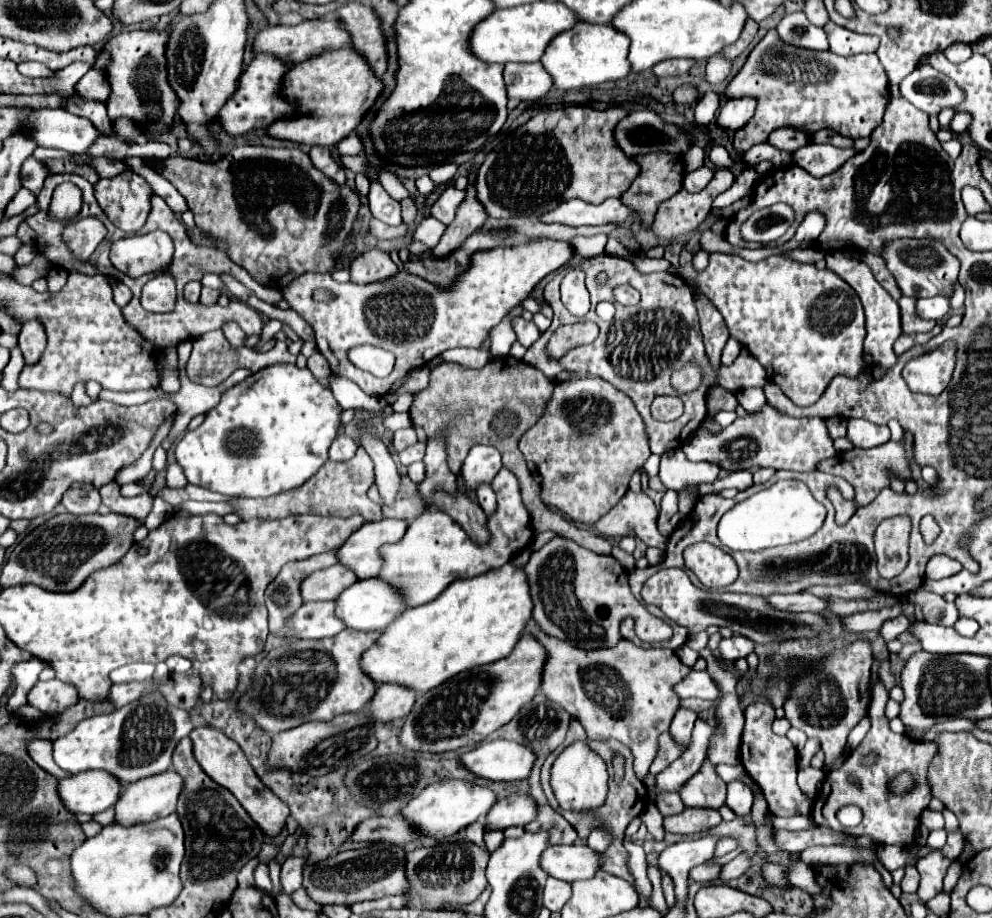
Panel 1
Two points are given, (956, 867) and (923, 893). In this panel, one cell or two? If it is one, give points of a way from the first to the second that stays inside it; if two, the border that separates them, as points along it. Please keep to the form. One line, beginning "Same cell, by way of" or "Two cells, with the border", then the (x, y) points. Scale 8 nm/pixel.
Two cells, with the border (943, 891), (943, 880), (946, 876), (947, 869), (950, 867), (953, 860)

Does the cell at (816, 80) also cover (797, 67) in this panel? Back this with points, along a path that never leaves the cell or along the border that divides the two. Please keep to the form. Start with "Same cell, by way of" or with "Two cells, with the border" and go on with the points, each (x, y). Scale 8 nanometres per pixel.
Same cell, by way of (812, 67)

